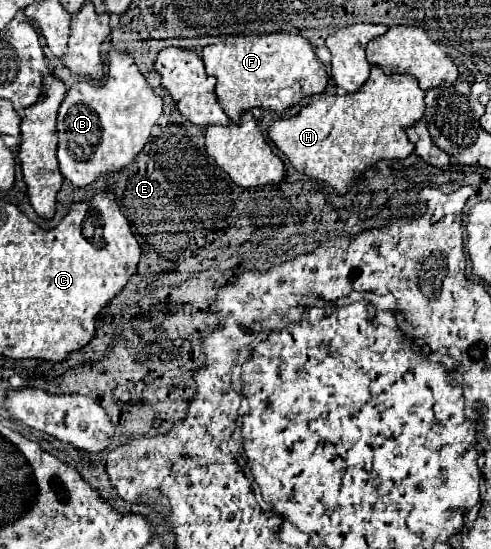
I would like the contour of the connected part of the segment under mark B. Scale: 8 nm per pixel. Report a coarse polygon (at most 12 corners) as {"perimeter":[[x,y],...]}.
{"perimeter":[[132,55],[72,85],[60,173],[78,189],[132,165],[162,99]]}

